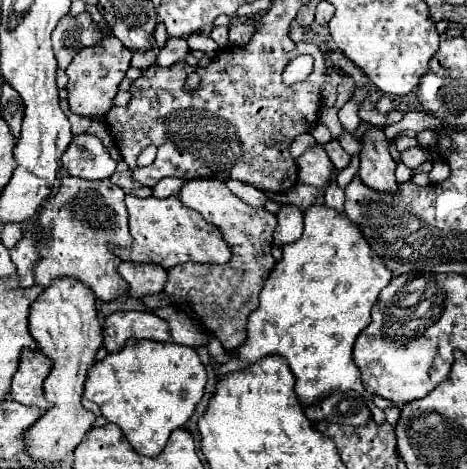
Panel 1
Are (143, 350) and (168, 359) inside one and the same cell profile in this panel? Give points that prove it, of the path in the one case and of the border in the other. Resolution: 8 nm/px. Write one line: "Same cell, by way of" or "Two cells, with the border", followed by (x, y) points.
Same cell, by way of (155, 359)

